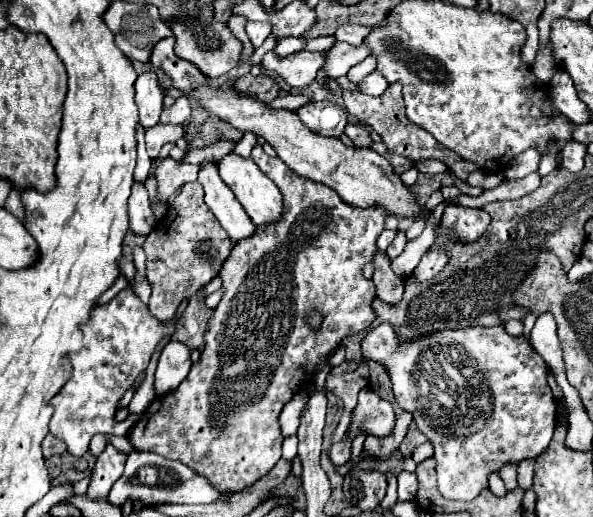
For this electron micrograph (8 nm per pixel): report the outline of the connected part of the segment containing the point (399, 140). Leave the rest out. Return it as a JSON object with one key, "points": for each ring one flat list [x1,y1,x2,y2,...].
{"points":[[389,84,389,88,381,94,381,96,367,96,367,94,361,94,361,92,349,92,349,90,343,90,343,102,345,102,345,108,349,110,349,114,353,114,355,118,367,122,383,140,383,144,387,146,389,152,393,154,399,154,399,156,405,156,413,162,419,162,419,160,441,160,443,164,447,164,447,168,461,180,461,182,467,182,467,176,478,169,477,166,472,163,465,162,455,152,448,148,443,148,439,142,433,140,431,134,427,134,423,128,415,126,413,122,407,120,405,116,405,106,403,106,403,96,401,96,401,84]]}

